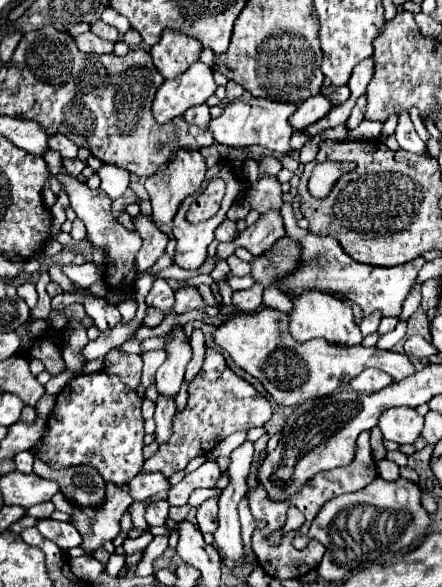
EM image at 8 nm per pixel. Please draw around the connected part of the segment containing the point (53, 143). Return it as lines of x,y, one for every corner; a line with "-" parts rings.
61,134
49,138
49,148
55,150
55,152
59,152
61,158
71,158
71,160
77,158
77,150
79,150
73,142
69,142
69,140
67,140
65,136
61,136

